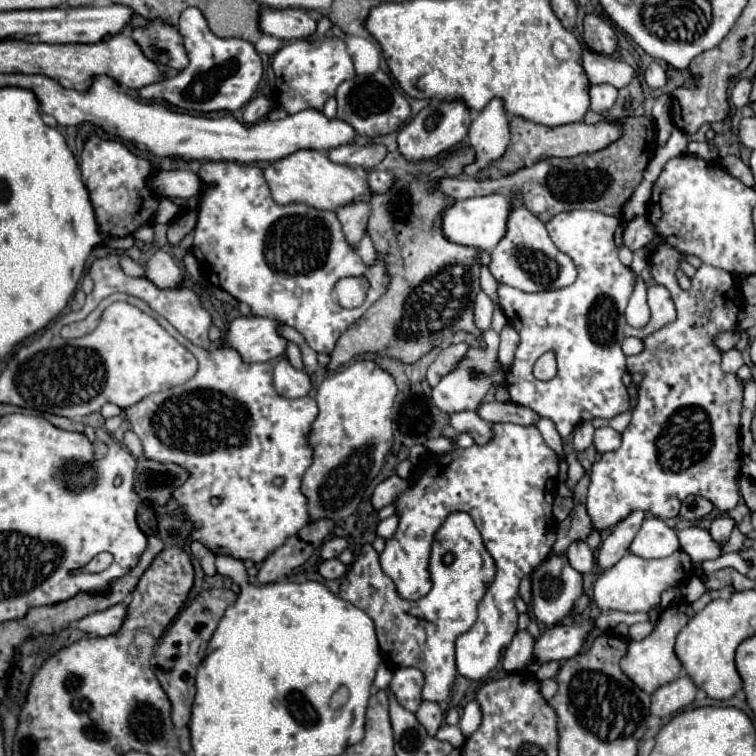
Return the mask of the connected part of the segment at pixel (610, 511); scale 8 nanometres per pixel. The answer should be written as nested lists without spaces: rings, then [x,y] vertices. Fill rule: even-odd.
[[[660,244],[650,258],[652,278],[666,286],[672,294],[676,306],[676,320],[654,334],[650,334],[644,344],[644,352],[638,356],[628,356],[628,372],[644,372],[642,388],[638,394],[638,404],[632,414],[630,426],[622,434],[622,446],[614,452],[602,454],[602,460],[592,466],[590,488],[586,510],[598,532],[612,530],[630,512],[642,510],[658,518],[676,518],[680,504],[686,496],[696,494],[710,500],[718,510],[728,512],[736,508],[740,500],[738,476],[740,476],[740,450],[738,450],[738,428],[740,428],[740,408],[742,408],[742,382],[734,374],[724,374],[720,368],[720,352],[714,348],[712,338],[722,330],[736,328],[738,310],[742,306],[742,296],[738,292],[732,274],[702,264],[692,278],[692,288],[682,290],[676,280],[676,270],[680,264],[680,252],[668,244]]]

